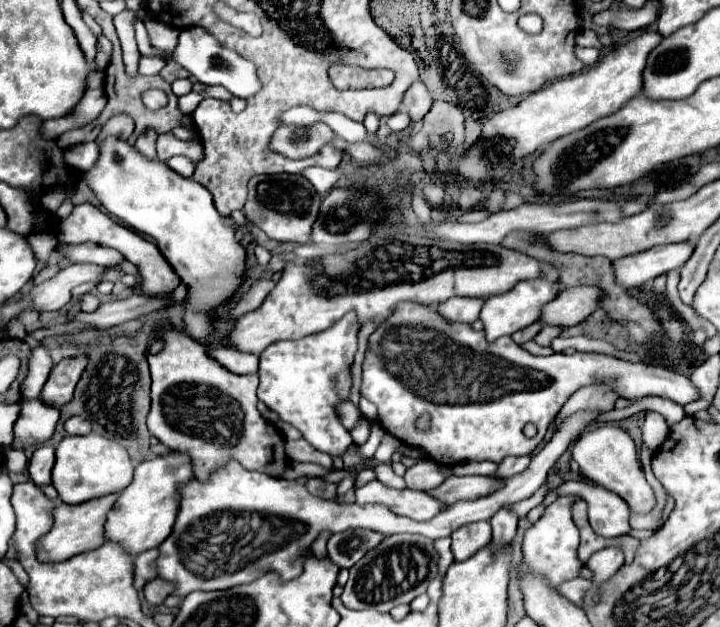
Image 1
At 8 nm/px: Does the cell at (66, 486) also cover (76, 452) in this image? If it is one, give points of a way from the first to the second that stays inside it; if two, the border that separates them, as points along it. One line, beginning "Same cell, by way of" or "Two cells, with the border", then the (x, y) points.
Same cell, by way of (72, 464)

